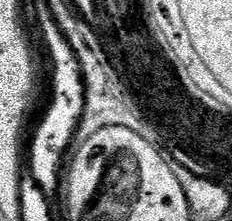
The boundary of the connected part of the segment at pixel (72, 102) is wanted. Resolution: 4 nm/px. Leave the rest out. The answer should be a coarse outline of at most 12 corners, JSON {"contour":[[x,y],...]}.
{"contour":[[55,18],[40,26],[52,103],[32,138],[30,176],[56,204],[84,117],[84,72]]}

